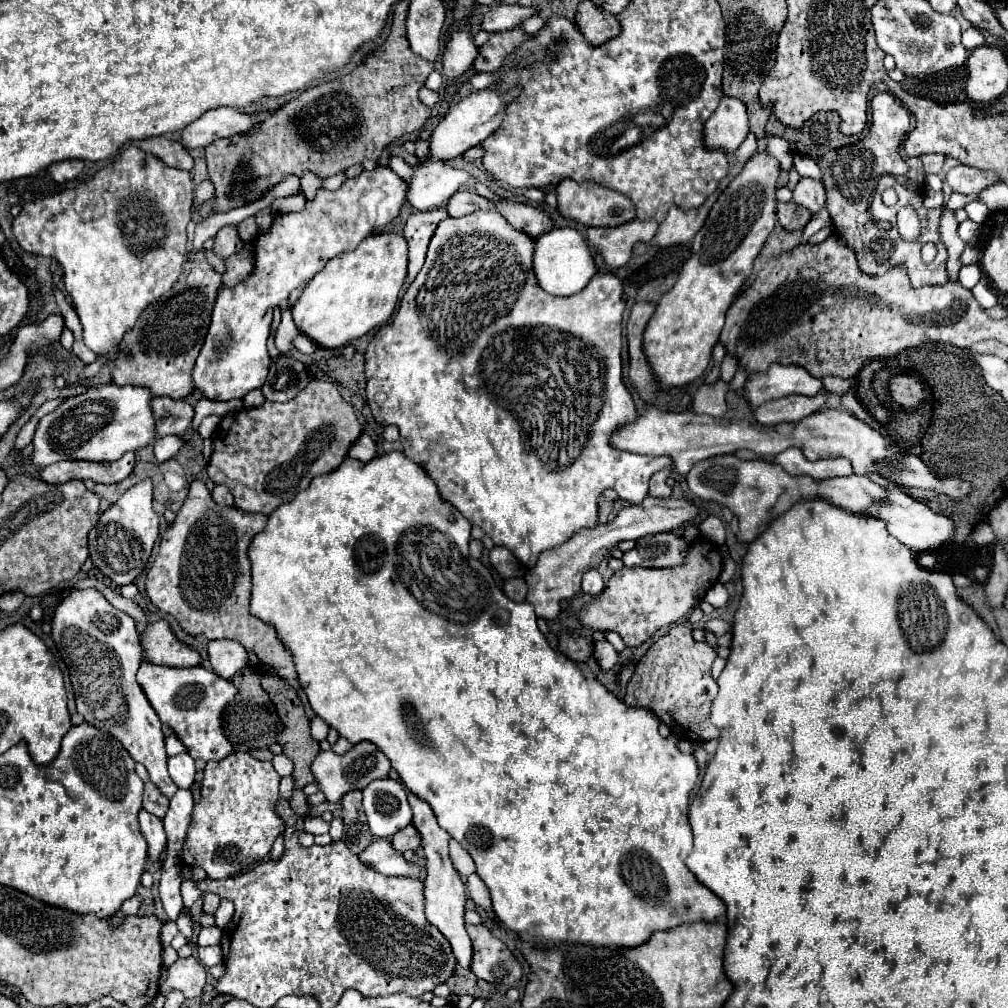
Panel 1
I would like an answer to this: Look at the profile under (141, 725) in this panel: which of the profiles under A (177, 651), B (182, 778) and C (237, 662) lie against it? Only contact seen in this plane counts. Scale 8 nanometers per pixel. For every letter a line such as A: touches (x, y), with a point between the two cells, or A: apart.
A: touches (142, 646)
B: touches (170, 775)
C: apart

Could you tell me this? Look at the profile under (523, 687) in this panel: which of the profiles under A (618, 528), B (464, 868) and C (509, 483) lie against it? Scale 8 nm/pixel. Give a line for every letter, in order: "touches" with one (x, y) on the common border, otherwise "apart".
A: touches (533, 607)
B: touches (466, 852)
C: touches (438, 488)

